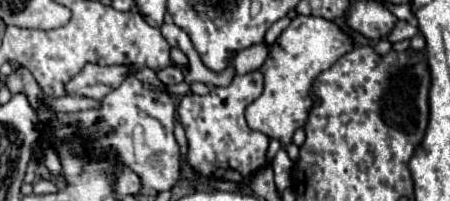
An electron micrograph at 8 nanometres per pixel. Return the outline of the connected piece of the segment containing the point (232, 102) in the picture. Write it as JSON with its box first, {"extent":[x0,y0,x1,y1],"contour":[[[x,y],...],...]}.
{"extent":[177,70,269,182],"contour":[[[259,70],[243,74],[243,76],[235,76],[233,82],[227,88],[215,88],[211,90],[207,96],[197,96],[197,94],[185,94],[177,106],[177,116],[179,122],[185,128],[187,140],[189,140],[189,164],[191,168],[205,178],[219,178],[219,180],[227,180],[227,182],[243,182],[247,180],[251,174],[255,174],[257,170],[267,166],[267,146],[269,146],[269,138],[263,132],[251,130],[245,122],[245,108],[259,98],[259,94],[263,92],[263,74]]]}

